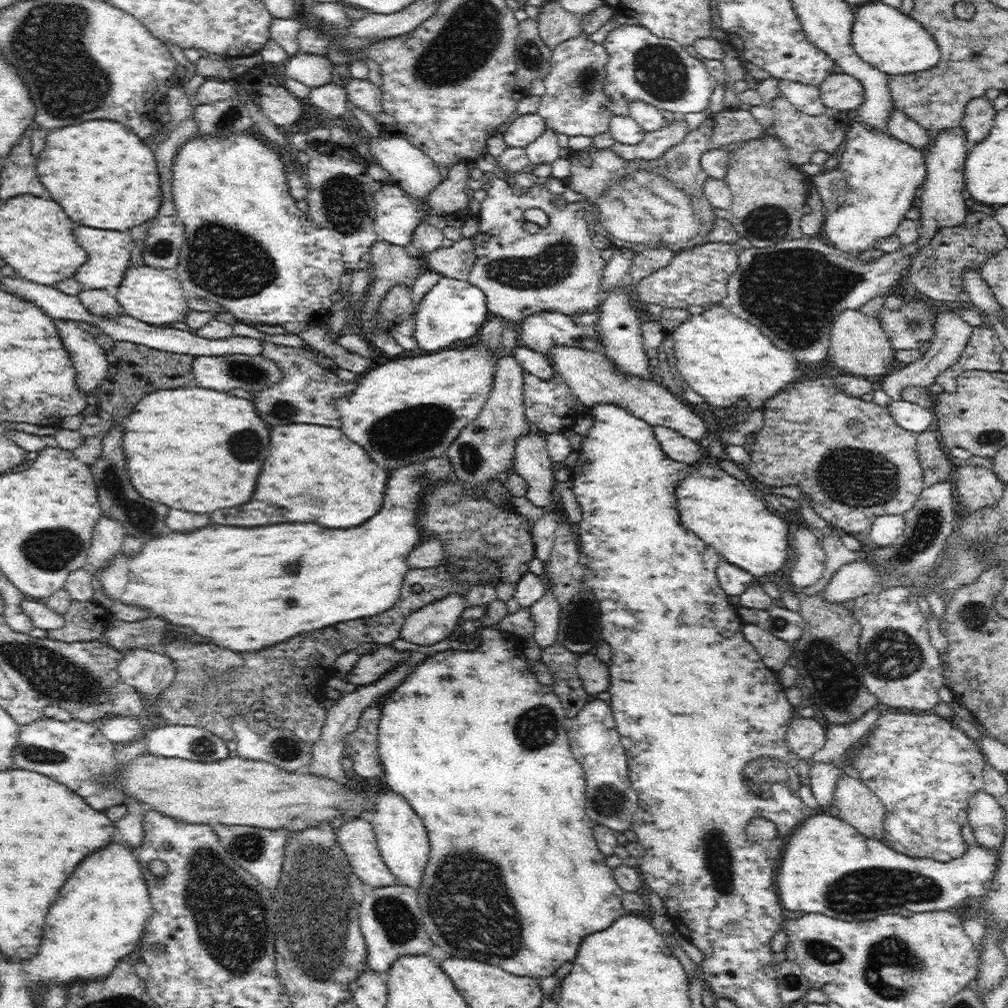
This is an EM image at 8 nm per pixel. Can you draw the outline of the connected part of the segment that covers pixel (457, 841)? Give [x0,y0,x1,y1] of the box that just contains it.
[378,627,625,979]

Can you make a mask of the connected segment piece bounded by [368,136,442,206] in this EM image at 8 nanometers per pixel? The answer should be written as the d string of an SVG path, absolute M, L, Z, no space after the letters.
M370 137L370 152L377 165L384 168L390 174L393 184L397 184L410 198L417 200L423 206L429 206L428 196L436 188L437 184L442 182L439 167L424 153L420 147L412 145L408 139L402 137Z

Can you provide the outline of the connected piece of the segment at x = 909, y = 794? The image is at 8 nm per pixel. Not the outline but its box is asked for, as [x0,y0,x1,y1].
[852,713,985,862]

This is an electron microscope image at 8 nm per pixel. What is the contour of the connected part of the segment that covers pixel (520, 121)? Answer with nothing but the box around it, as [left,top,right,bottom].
[503,114,546,147]

